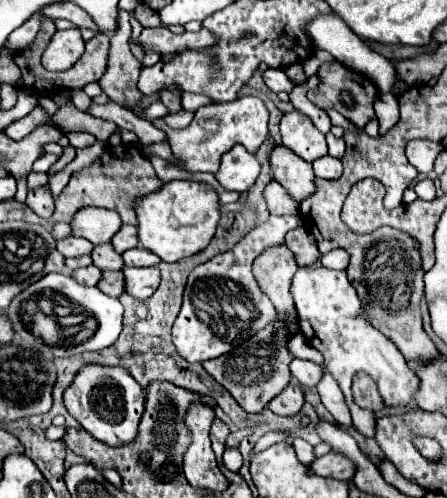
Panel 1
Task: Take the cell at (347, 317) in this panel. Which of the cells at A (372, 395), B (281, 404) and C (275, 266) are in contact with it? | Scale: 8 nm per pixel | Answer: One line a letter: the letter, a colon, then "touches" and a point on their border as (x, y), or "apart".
A: touches (375, 384)
B: apart
C: touches (290, 290)

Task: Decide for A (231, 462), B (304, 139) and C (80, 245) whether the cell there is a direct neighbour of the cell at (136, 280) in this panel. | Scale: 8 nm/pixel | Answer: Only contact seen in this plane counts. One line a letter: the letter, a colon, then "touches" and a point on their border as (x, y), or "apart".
A: apart
B: apart
C: apart

